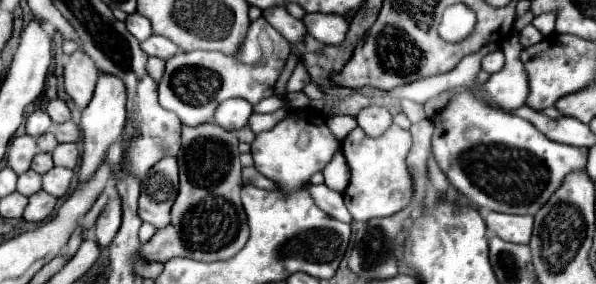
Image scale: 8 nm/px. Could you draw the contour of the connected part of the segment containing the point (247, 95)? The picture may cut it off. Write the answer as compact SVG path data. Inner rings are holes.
M264 17L250 23L236 55L216 51L178 53L166 61L166 71L158 83L158 101L164 109L176 113L186 125L200 125L212 121L214 109L220 101L230 97L246 99L256 105L264 97L272 97L274 83L290 55L290 43L268 25Z

